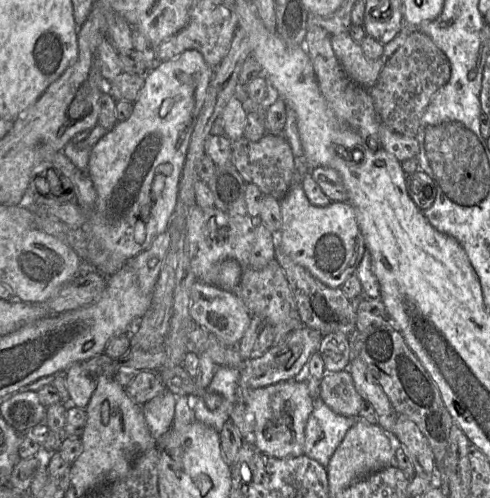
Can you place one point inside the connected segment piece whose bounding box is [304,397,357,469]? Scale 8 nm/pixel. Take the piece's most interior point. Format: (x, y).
(325, 429)

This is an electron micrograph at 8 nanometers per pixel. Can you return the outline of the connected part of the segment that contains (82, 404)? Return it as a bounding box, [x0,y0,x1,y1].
[63,362,96,408]

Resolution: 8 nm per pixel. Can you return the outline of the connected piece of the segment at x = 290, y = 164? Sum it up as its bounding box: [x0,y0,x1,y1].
[231,133,294,200]

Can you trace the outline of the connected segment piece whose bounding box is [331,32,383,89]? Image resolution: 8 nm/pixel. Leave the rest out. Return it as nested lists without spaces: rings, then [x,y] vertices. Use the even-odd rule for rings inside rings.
[[[349,32],[331,36],[333,51],[342,68],[358,85],[371,89],[377,82],[383,67],[383,60],[368,59],[359,43],[355,42]]]

